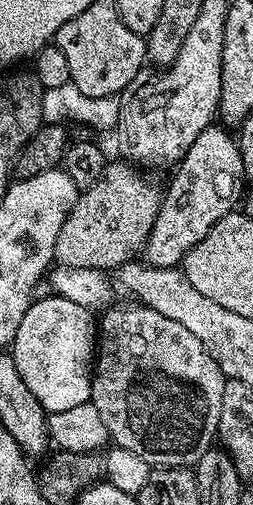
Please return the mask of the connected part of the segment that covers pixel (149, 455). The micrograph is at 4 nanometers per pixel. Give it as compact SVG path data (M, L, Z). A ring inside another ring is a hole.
M139 303L128 304L132 305L126 306L125 309L109 307L99 314L98 348L94 353L94 372L92 375L92 405L98 407L98 415L106 427L109 438L119 448L134 451L134 455L142 455L142 459L146 459L149 467L195 466L196 461L202 459L202 455L206 455L208 449L213 448L218 437L220 416L222 415L222 395L226 380L224 372L218 367L218 363L214 363L214 359L206 351L206 347L202 347L202 343L198 343L198 339L194 339L194 335L190 335L190 331L186 331L186 327L182 327L182 323L174 323L174 319L166 319L166 315L158 315L158 311Z

